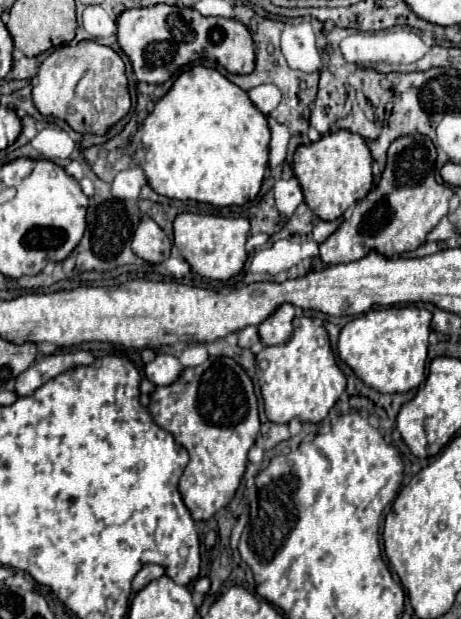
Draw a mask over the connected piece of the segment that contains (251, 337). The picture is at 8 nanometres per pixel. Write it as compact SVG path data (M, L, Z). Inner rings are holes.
M245 327L237 335L239 335L239 347L251 347L251 345L255 345L259 341L257 327Z

